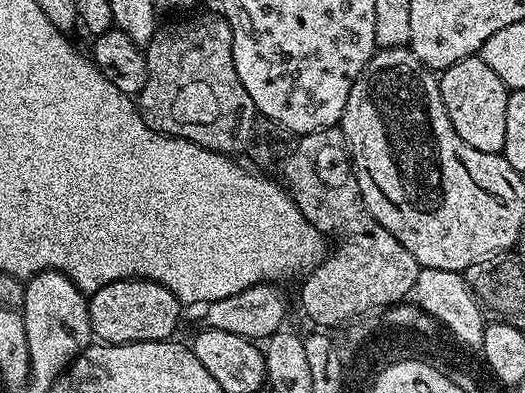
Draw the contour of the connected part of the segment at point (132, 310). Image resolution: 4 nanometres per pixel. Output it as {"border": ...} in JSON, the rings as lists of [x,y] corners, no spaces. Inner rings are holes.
{"border":[[[125,278],[104,284],[89,295],[90,333],[99,343],[123,346],[129,342],[165,342],[175,337],[174,329],[182,318],[183,303],[164,284],[147,278]]]}

